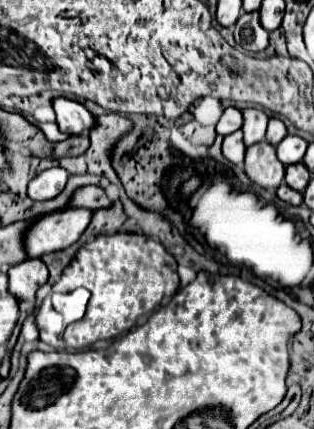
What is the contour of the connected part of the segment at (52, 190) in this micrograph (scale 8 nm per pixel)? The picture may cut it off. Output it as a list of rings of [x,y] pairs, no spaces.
[[[50,167],[42,173],[38,173],[30,185],[28,185],[28,197],[34,201],[46,201],[54,199],[58,193],[62,193],[64,185],[68,181],[68,173],[62,167]]]

